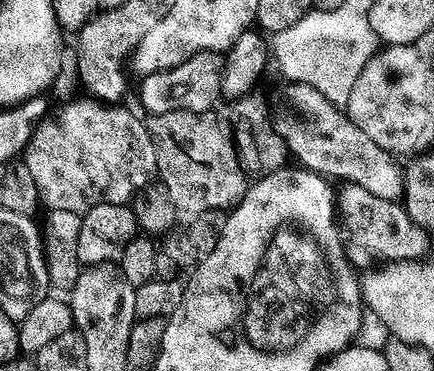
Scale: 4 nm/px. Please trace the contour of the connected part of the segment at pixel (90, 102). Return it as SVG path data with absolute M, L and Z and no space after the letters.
M85 98L64 104L55 115L47 114L44 121L50 127L35 126L24 148L33 190L38 190L39 197L52 211L68 209L83 213L102 200L125 204L136 191L130 170L145 159L154 159L154 143L141 118L138 120L123 105Z

